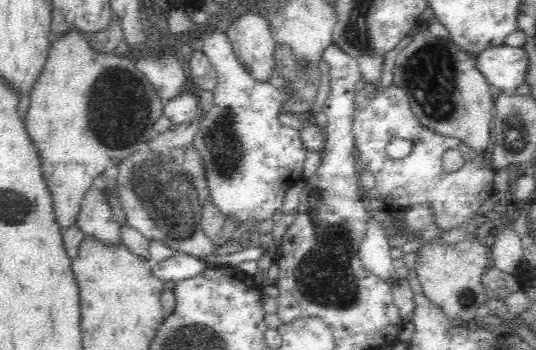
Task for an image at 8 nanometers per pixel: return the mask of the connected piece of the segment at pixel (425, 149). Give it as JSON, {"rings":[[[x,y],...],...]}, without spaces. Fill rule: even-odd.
{"rings":[[[398,85],[378,88],[371,96],[359,87],[355,94],[352,128],[359,168],[368,170],[375,177],[374,187],[382,196],[382,202],[394,210],[407,211],[412,206],[430,201],[435,224],[445,232],[464,225],[493,195],[496,168],[484,168],[484,150],[480,152],[459,138],[442,136],[424,126],[415,117],[406,93]],[[392,138],[409,139],[412,142],[410,153],[401,159],[388,156],[386,146]],[[450,148],[460,150],[465,160],[463,167],[453,173],[445,172],[442,165],[443,154]]]}

